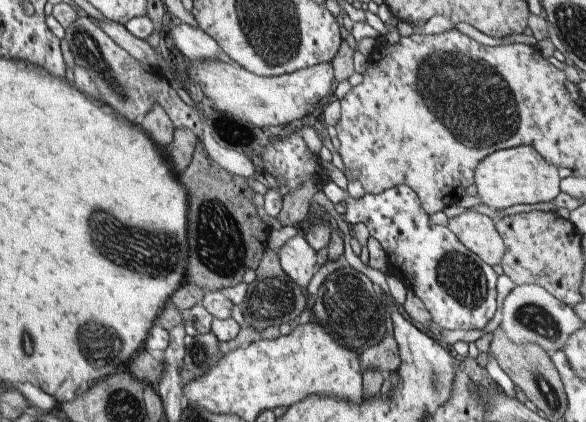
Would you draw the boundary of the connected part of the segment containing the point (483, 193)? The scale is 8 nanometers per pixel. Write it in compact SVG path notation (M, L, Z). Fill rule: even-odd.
M530 145L500 149L489 154L476 167L474 184L483 204L490 208L508 208L514 204L536 204L551 202L560 194L561 183L558 167L547 160Z

